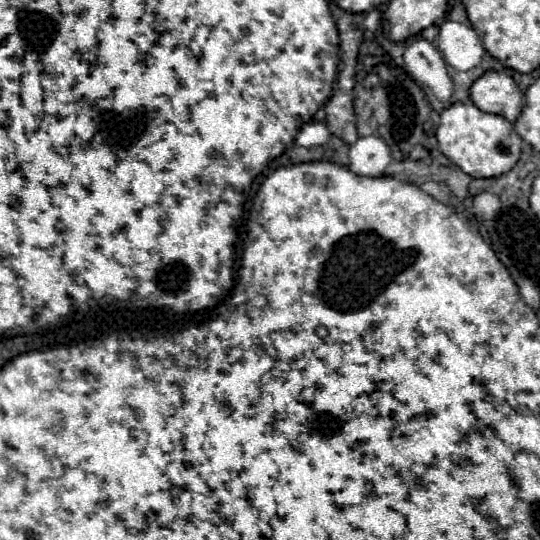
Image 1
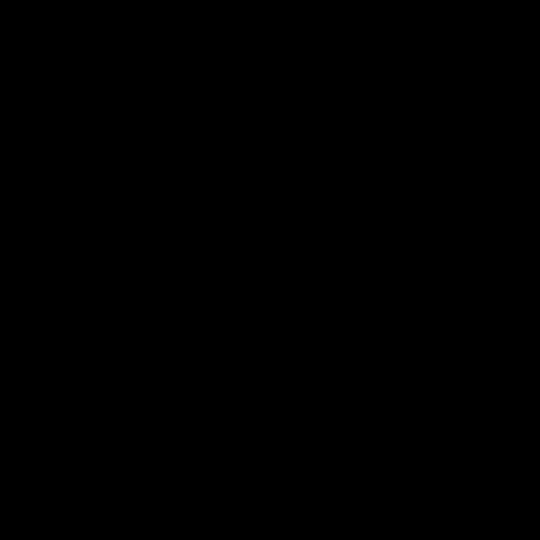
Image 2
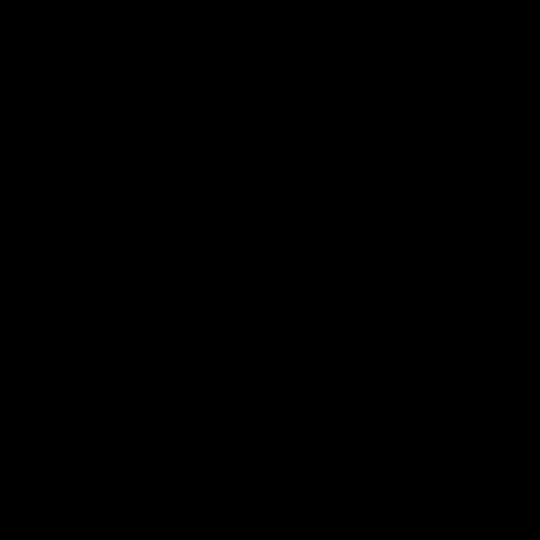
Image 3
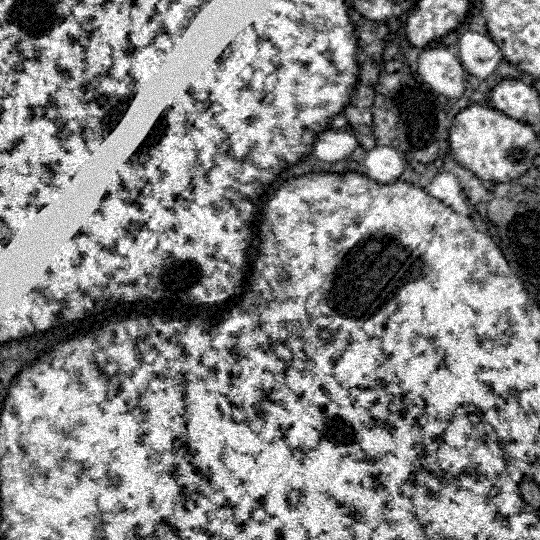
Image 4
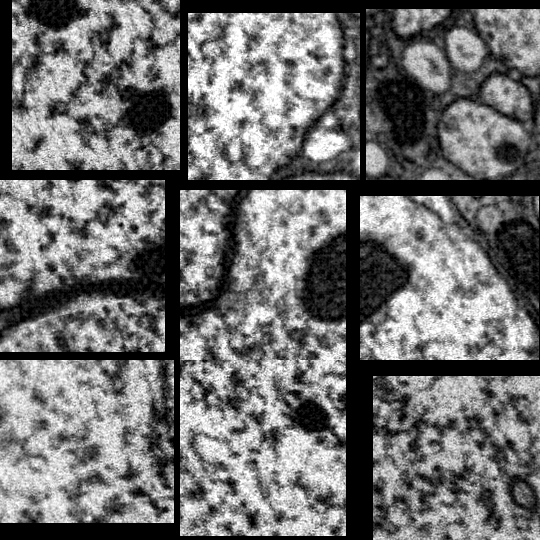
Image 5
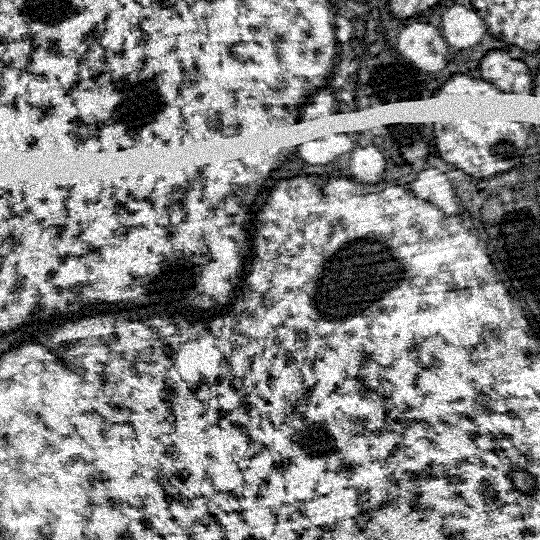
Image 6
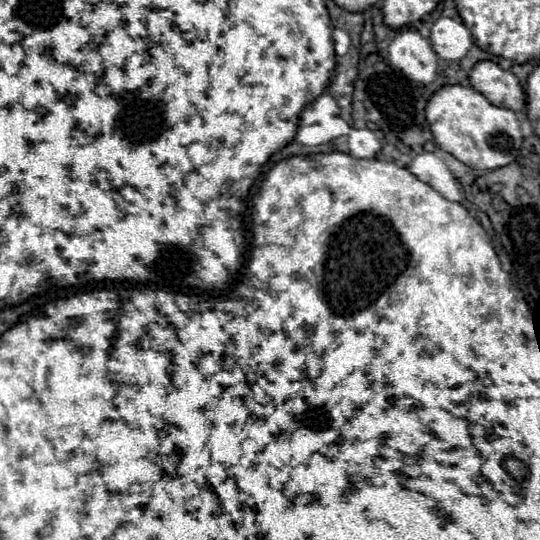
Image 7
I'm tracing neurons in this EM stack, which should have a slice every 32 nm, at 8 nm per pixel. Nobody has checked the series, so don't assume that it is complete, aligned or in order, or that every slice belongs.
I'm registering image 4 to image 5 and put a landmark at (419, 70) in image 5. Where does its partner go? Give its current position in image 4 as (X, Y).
(433, 74)

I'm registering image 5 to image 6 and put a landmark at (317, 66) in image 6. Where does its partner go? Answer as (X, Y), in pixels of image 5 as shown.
(325, 85)

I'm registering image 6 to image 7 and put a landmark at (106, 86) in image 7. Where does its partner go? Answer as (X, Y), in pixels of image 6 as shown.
(107, 71)

